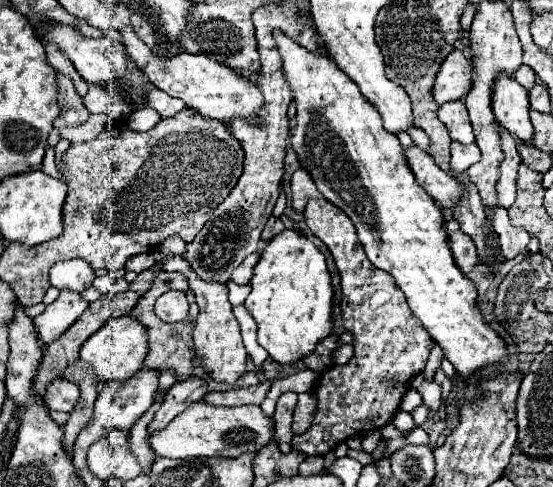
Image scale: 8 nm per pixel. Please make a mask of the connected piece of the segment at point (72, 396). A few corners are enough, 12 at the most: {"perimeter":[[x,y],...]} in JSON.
{"perimeter":[[54,380],[44,402],[48,410],[72,412],[80,388]]}

